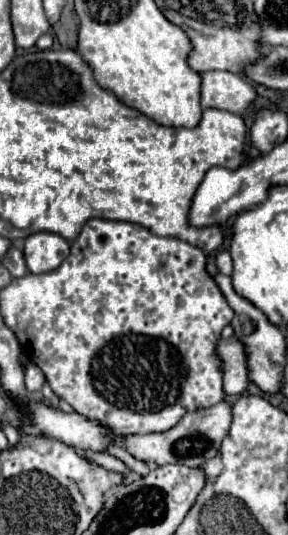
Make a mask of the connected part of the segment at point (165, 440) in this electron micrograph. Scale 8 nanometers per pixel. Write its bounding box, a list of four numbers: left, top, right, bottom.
[112,401,230,467]

